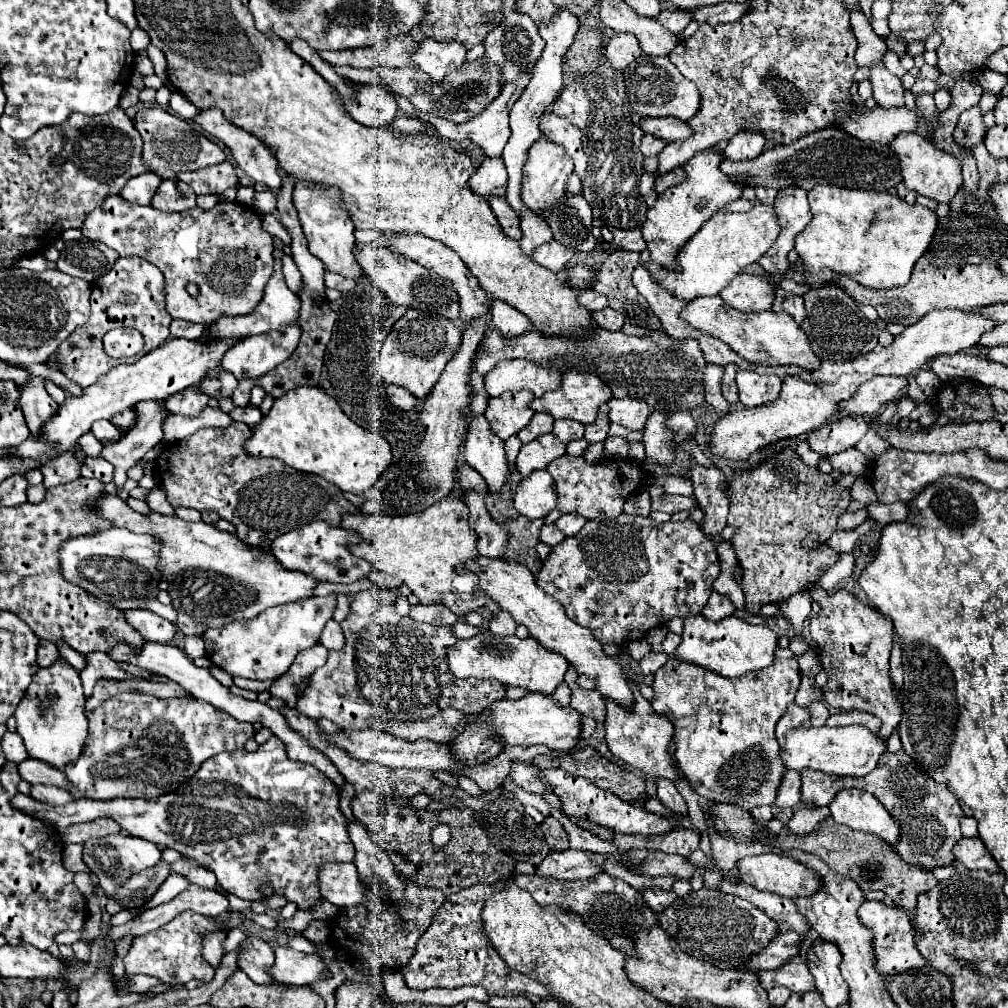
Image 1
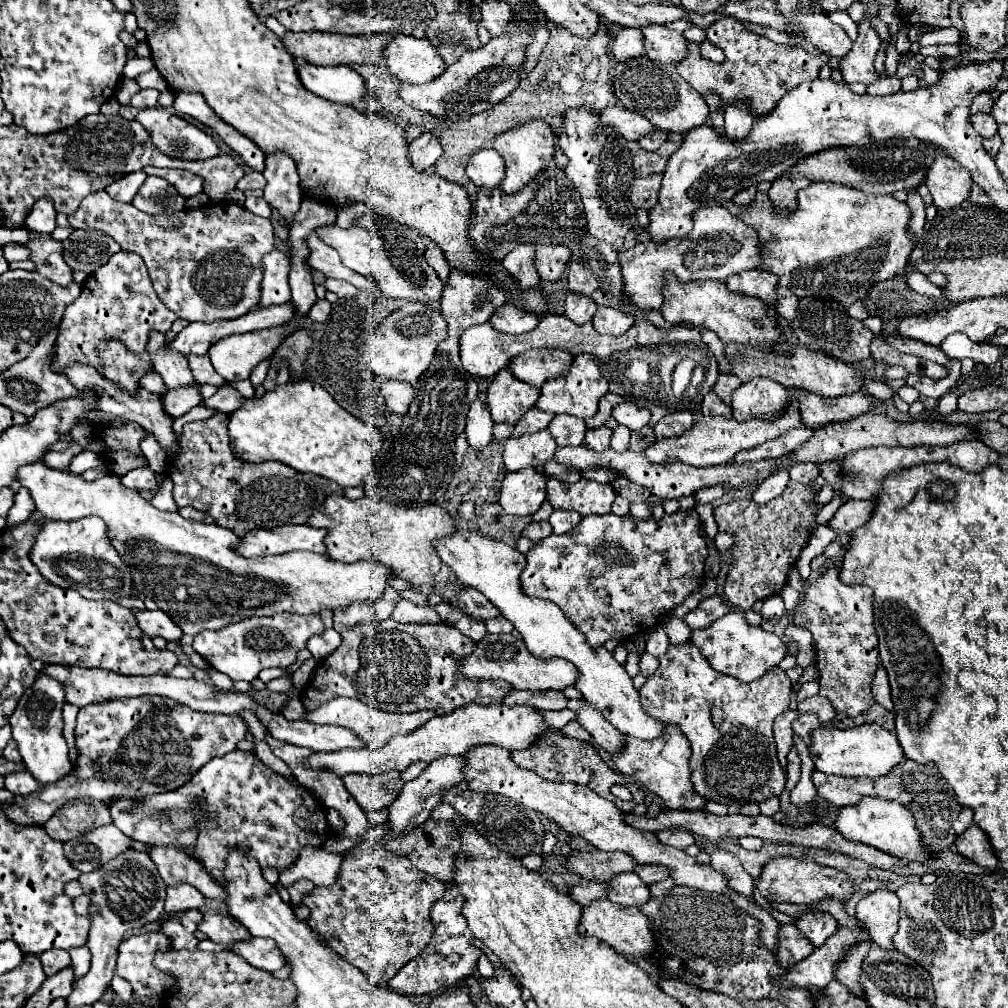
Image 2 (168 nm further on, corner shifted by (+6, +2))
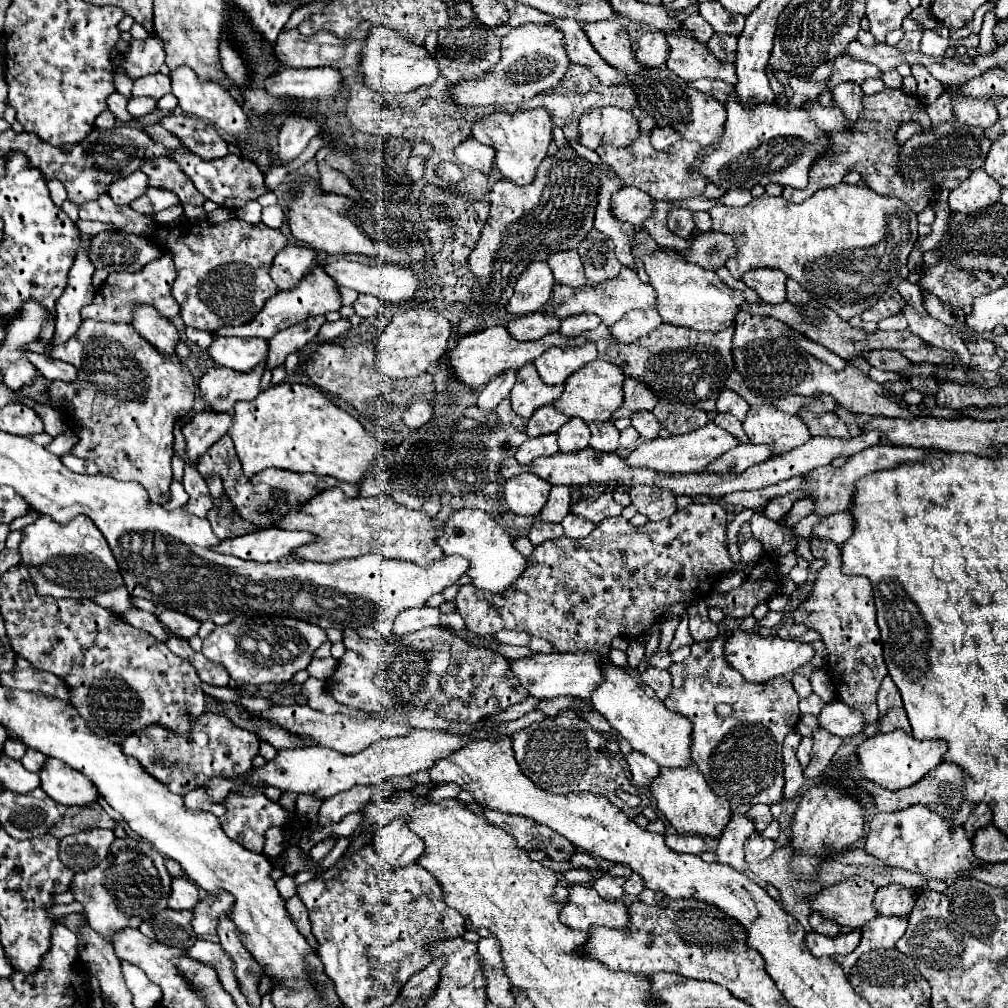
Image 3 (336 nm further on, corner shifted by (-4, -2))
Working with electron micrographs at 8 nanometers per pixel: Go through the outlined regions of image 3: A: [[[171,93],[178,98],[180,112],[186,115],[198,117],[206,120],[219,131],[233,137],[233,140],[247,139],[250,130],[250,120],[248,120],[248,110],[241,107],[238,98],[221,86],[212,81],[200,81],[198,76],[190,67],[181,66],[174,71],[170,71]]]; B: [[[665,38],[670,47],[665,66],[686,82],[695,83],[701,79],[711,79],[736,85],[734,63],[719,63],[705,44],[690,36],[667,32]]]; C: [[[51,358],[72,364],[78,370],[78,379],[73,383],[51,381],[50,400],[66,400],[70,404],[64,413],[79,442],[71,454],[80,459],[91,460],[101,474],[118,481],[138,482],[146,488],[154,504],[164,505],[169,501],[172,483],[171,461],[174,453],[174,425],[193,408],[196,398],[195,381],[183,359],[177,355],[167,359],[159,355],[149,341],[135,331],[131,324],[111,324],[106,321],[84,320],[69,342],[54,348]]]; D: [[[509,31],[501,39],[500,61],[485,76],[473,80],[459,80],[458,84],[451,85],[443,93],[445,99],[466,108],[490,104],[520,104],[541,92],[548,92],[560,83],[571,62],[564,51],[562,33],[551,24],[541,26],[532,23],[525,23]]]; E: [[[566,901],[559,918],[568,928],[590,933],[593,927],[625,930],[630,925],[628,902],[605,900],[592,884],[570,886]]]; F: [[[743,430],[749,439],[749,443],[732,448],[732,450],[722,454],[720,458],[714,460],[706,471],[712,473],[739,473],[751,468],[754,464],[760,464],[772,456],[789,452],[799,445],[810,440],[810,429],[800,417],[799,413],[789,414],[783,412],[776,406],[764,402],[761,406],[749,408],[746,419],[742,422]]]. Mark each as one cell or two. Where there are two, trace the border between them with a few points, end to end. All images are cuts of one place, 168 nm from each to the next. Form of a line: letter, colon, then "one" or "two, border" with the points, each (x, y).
A: one
B: one
C: one
D: one
E: one
F: two, border (749, 443), (769, 443), (773, 447), (774, 455)

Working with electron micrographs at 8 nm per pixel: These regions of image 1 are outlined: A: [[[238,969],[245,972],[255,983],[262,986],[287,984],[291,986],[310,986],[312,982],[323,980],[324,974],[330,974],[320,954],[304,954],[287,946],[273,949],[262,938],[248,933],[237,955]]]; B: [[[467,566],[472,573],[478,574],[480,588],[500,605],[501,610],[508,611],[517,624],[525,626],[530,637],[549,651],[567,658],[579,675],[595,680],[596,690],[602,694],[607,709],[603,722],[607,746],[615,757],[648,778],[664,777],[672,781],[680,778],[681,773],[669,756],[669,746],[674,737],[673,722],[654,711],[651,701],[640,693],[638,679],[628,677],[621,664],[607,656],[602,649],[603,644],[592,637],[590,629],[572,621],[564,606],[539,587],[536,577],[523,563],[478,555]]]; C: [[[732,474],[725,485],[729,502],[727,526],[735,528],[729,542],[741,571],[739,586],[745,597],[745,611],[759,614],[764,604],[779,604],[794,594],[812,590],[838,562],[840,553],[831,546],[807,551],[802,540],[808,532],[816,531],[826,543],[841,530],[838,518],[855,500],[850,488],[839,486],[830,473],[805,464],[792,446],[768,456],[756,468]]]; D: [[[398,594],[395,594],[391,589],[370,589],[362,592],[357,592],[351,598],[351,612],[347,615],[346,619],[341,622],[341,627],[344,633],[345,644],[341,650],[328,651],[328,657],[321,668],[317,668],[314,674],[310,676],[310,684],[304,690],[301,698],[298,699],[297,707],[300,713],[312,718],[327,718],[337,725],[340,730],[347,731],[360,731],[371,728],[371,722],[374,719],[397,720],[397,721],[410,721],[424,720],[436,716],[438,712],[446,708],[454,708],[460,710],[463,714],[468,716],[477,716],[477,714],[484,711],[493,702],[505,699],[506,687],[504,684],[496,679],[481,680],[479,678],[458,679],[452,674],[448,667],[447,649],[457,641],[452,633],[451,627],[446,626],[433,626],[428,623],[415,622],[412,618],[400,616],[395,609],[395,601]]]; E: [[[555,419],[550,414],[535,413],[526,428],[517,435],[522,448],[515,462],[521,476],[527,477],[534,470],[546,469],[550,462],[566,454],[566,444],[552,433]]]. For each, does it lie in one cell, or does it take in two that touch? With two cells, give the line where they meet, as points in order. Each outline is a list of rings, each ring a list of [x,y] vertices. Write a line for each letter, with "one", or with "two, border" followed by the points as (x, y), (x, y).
A: two, border (274, 949), (274, 961), (268, 970), (277, 981), (281, 982)
B: two, border (627, 676), (627, 685), (632, 694), (630, 705), (624, 707), (614, 699), (603, 697)
C: one
D: one
E: two, border (551, 433), (538, 435), (522, 445)

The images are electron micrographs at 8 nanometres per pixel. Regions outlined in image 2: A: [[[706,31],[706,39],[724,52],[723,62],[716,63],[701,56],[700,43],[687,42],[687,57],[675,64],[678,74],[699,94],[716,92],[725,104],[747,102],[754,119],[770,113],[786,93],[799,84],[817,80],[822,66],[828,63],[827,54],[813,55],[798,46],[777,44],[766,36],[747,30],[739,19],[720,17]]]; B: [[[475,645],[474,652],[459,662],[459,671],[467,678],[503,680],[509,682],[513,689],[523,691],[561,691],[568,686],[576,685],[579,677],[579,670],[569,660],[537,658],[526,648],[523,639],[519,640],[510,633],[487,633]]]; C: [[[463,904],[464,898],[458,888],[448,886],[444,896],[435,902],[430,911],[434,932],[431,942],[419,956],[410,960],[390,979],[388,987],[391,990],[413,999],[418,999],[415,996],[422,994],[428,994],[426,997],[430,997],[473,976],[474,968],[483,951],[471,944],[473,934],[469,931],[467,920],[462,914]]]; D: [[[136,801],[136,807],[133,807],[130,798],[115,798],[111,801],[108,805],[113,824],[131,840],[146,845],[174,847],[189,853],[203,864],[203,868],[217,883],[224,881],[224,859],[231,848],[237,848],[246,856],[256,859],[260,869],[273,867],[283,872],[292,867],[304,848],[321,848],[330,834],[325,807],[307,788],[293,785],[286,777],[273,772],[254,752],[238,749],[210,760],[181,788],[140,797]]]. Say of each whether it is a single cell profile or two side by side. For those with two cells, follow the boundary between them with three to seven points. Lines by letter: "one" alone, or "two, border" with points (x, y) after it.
A: one
B: one
C: one
D: one

